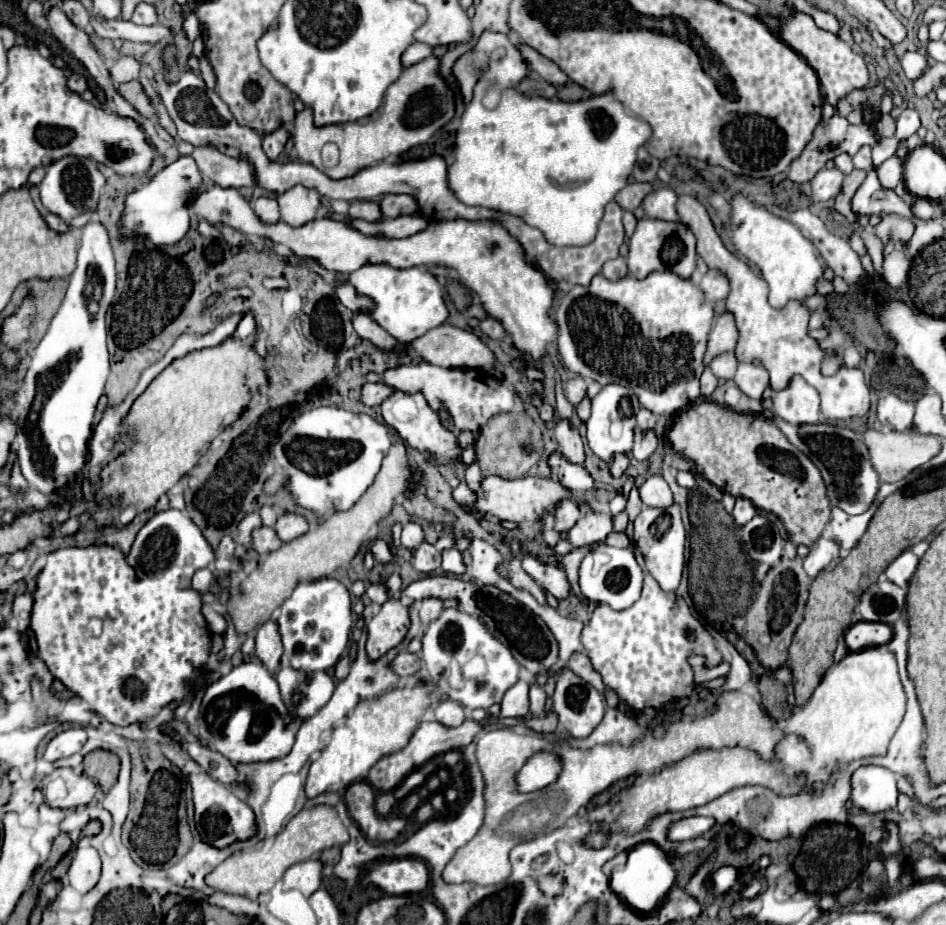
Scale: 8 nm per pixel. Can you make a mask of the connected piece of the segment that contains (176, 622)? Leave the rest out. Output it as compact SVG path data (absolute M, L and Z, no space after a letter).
M100 545L100 547L68 547L68 549L58 549L54 553L48 555L48 563L42 569L42 573L38 575L38 589L34 591L34 609L32 609L32 623L30 629L36 635L36 643L40 651L42 661L46 663L46 667L50 669L50 673L60 679L70 691L74 691L76 695L80 695L84 701L88 701L90 705L94 705L92 709L106 717L110 723L114 725L130 725L130 723L144 723L148 717L154 717L164 705L168 705L170 701L182 701L184 699L184 681L190 681L198 675L198 671L202 667L206 667L208 657L210 657L210 629L206 625L206 619L200 613L202 601L200 601L200 593L196 593L194 589L180 589L178 581L172 577L174 571L170 571L168 575L162 575L158 579L144 579L138 581L134 569L126 563L124 555L108 545Z

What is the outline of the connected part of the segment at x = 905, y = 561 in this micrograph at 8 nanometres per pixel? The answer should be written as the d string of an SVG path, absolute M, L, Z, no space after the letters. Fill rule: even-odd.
M906 549L902 555L898 555L888 567L886 567L886 577L892 581L892 583L896 583L898 587L902 587L902 589L906 589L908 587L908 581L910 581L910 577L914 575L914 571L916 571L916 567L918 567L918 557L912 553L912 549Z

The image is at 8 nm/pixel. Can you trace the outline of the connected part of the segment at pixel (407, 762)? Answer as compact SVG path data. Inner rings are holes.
M466 719L460 727L456 729L448 729L444 725L440 725L438 721L432 721L432 723L420 723L414 731L414 735L410 737L408 745L392 755L386 755L382 757L368 773L368 779L372 783L374 789L378 791L394 791L412 771L416 771L420 765L424 765L428 759L432 759L434 755L440 755L440 753L448 753L448 751L454 751L454 749L462 749L466 747L468 743L472 743L472 739L482 731L482 725L478 721L472 721L472 719Z

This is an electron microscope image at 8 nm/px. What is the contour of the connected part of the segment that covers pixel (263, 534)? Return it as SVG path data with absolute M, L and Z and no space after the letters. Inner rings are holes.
M256 527L252 531L252 541L250 541L250 549L254 549L258 555L268 555L276 549L282 547L280 537L276 535L276 531L272 527Z

